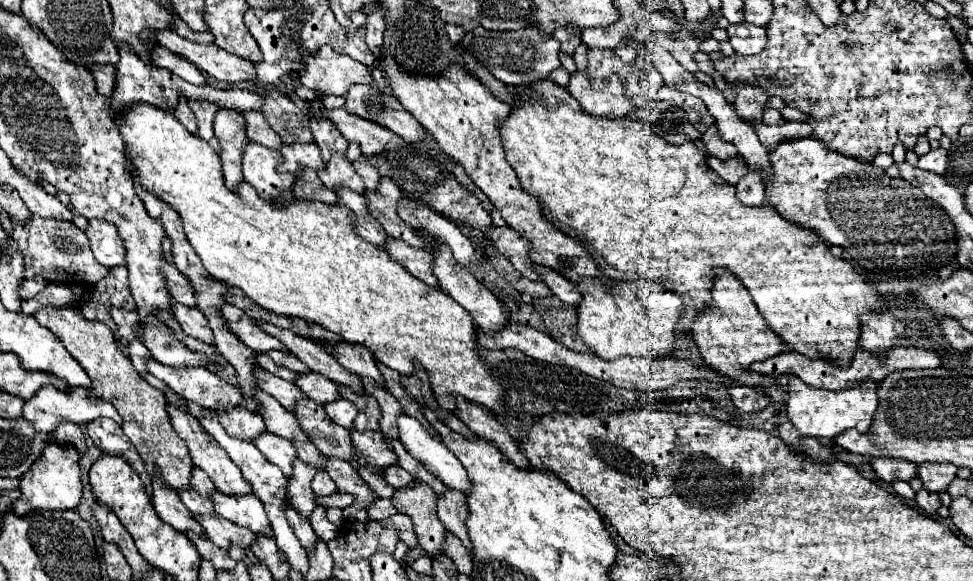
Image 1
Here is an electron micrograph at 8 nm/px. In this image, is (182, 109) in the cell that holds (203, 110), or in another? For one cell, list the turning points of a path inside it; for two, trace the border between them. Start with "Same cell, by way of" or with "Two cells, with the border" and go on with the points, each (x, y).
Two cells, with the border (187, 100), (188, 106), (192, 109), (192, 112), (194, 113), (194, 116), (197, 120), (197, 135)

